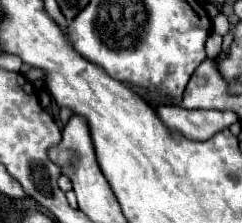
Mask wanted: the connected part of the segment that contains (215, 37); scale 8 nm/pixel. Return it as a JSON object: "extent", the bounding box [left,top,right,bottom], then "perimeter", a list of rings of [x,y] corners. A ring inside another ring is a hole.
{"extent":[207,34,223,58],"perimeter":[[[211,34],[209,36],[209,40],[207,40],[207,58],[215,58],[215,56],[219,56],[219,52],[221,52],[221,42],[223,42],[223,38],[219,36],[219,34]]]}

